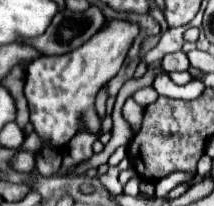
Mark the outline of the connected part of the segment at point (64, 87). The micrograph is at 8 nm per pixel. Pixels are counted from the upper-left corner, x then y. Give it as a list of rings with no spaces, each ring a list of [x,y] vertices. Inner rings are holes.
[[[115,20],[77,50],[63,56],[43,56],[41,60],[33,60],[29,64],[25,78],[29,122],[45,146],[59,150],[65,148],[69,140],[81,130],[91,134],[101,132],[101,118],[95,110],[95,96],[119,72],[137,32],[139,28],[135,24]]]

